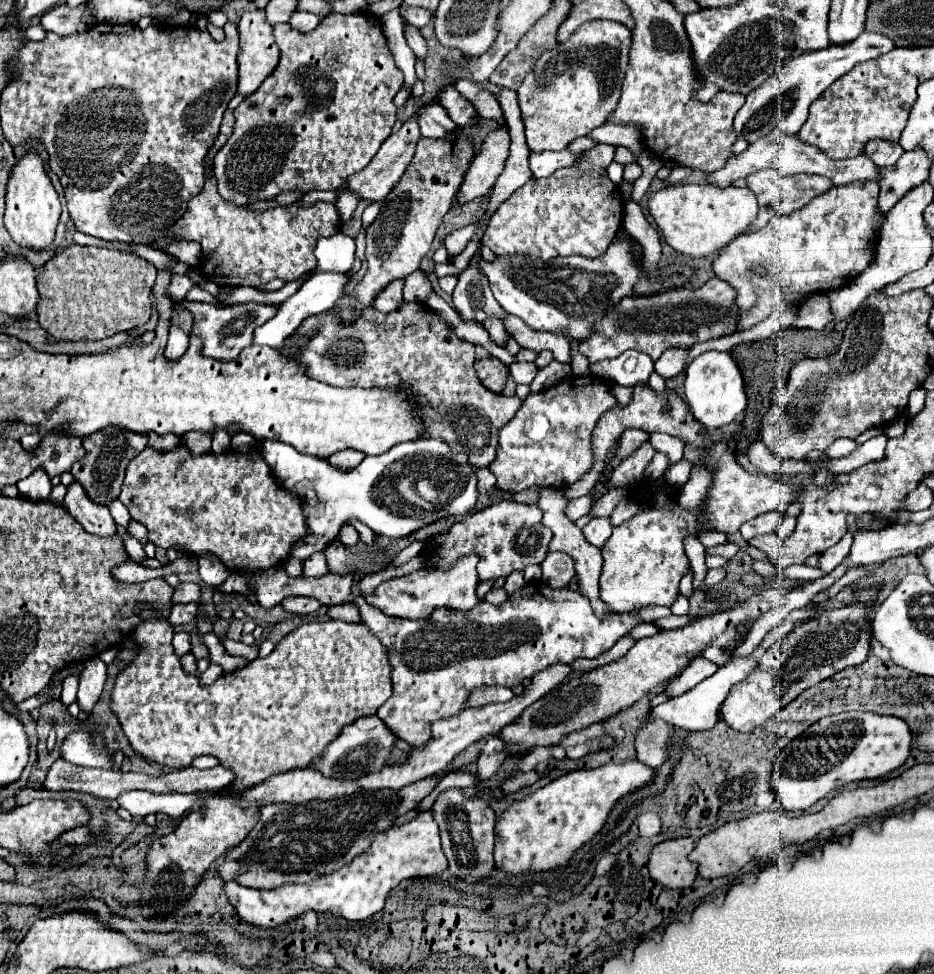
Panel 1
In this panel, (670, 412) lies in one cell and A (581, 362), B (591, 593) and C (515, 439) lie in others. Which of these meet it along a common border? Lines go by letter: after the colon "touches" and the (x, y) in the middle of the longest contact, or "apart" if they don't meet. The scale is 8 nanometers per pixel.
A: apart
B: touches (565, 494)
C: touches (591, 447)

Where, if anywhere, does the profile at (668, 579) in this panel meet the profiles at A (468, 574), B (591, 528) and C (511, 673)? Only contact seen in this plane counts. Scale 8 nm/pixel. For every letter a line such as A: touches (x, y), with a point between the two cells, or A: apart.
A: apart
B: touches (609, 538)
C: touches (620, 611)

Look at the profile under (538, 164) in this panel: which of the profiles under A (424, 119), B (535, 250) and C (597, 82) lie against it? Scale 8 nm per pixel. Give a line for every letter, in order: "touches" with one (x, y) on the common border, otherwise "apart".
A: apart
B: touches (557, 169)
C: touches (548, 150)

